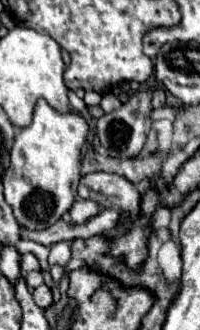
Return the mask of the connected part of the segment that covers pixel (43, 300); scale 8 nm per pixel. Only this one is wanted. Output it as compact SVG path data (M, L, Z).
M39 286L39 288L35 288L33 290L33 300L35 300L35 304L39 306L39 308L47 308L47 306L51 306L51 302L53 302L53 294L51 294L51 290L49 290L49 286Z

